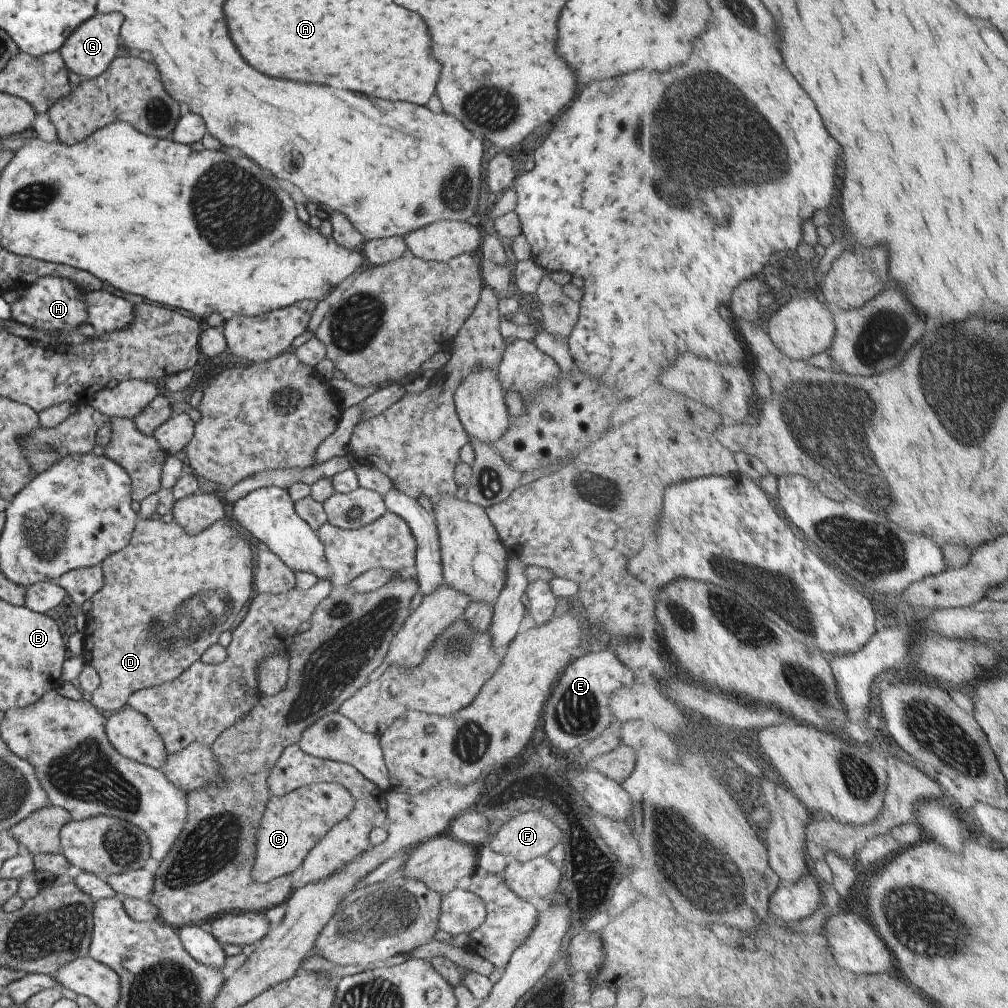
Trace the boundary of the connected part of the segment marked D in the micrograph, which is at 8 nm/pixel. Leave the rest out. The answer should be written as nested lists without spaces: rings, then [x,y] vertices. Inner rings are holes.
[[[147,519],[146,521],[137,521],[133,529],[131,538],[127,544],[117,552],[110,554],[100,562],[100,569],[105,580],[103,586],[89,597],[86,606],[83,608],[85,612],[85,620],[80,622],[80,628],[83,631],[83,660],[89,663],[99,675],[100,684],[97,685],[91,696],[89,702],[100,713],[108,716],[116,713],[122,709],[127,702],[128,696],[139,689],[154,687],[166,682],[171,682],[173,678],[179,676],[188,666],[191,666],[195,661],[200,660],[203,651],[212,644],[217,643],[217,638],[224,630],[227,630],[233,624],[233,618],[237,616],[237,612],[243,608],[243,604],[249,600],[252,586],[253,574],[253,560],[251,554],[253,553],[252,539],[241,532],[232,519],[216,520],[210,524],[206,529],[203,529],[197,534],[189,536],[177,523],[165,523],[161,520]]]

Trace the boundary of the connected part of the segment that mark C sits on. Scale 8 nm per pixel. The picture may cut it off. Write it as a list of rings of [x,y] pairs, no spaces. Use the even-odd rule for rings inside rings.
[[[313,783],[284,795],[270,795],[258,822],[250,870],[252,880],[267,883],[271,879],[297,873],[309,850],[351,812],[353,805],[354,798],[350,792],[337,783]]]

